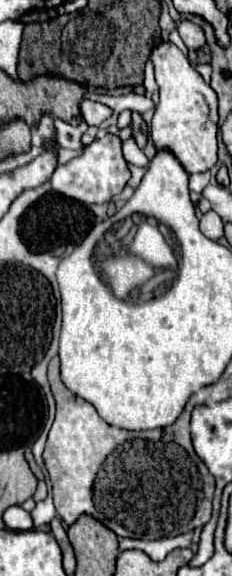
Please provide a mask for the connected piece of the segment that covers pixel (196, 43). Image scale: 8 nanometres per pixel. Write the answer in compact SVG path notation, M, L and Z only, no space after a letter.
M188 20L180 22L178 34L180 34L180 38L184 40L184 44L188 46L188 50L200 50L200 48L206 44L204 32L202 32L198 26L194 26L192 22L188 22Z

